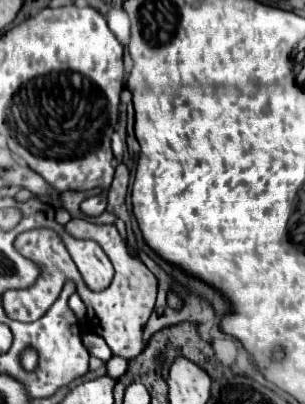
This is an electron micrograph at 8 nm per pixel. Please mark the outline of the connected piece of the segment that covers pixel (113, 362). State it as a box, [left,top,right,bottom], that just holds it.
[107,355,128,380]

